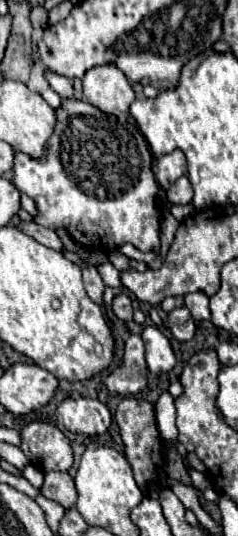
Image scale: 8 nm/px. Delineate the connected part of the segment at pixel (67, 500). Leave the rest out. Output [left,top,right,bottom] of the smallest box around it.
[41,472,77,508]

